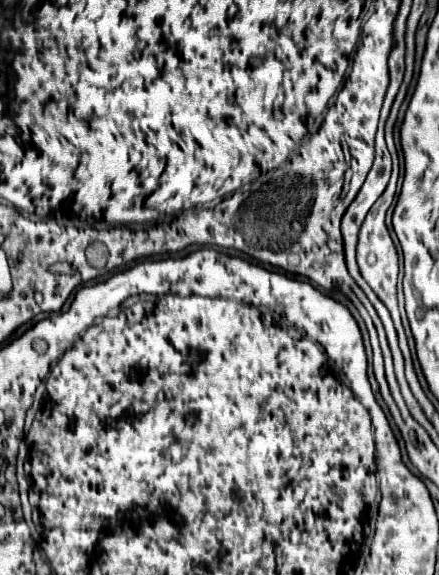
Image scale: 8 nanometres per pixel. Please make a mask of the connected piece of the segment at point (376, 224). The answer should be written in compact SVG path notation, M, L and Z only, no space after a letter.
M383 192L381 198L369 210L369 214L367 214L367 218L365 218L363 226L361 226L361 232L359 232L357 264L359 264L359 272L365 278L365 282L373 288L373 292L379 296L379 300L387 306L391 318L393 318L395 330L397 330L399 346L403 346L403 344L407 344L407 338L405 338L405 330L403 330L403 324L401 324L401 316L399 316L399 308L397 308L397 292L395 292L397 274L399 274L399 266L397 266L399 256L397 256L395 244L393 244L393 240L389 236L389 230L385 226L385 212L387 212L389 206L391 206L391 202L385 202L385 192Z

